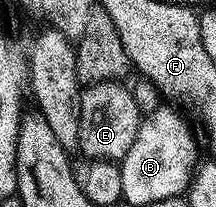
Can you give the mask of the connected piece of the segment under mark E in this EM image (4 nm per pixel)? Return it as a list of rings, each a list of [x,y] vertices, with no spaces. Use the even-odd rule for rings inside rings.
[[[112,82],[110,84],[88,84],[81,92],[81,126],[79,127],[78,151],[83,151],[88,161],[91,162],[121,162],[125,154],[129,154],[129,146],[139,133],[141,115],[139,116],[139,104],[135,96],[126,88],[126,83]]]

